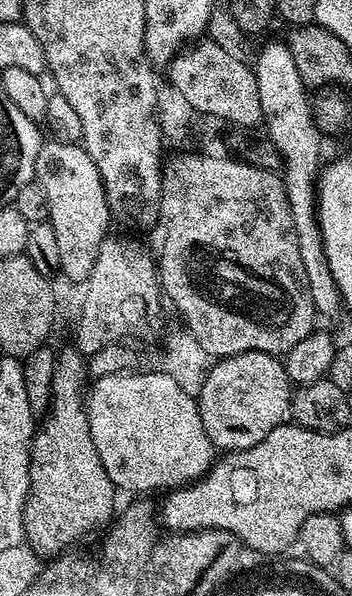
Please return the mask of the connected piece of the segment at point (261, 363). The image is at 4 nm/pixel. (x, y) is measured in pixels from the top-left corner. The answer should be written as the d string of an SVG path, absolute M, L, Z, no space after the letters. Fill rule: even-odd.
M238 353L216 360L208 368L197 400L201 423L211 444L219 451L234 451L253 447L269 431L288 424L292 396L292 381L276 354Z

